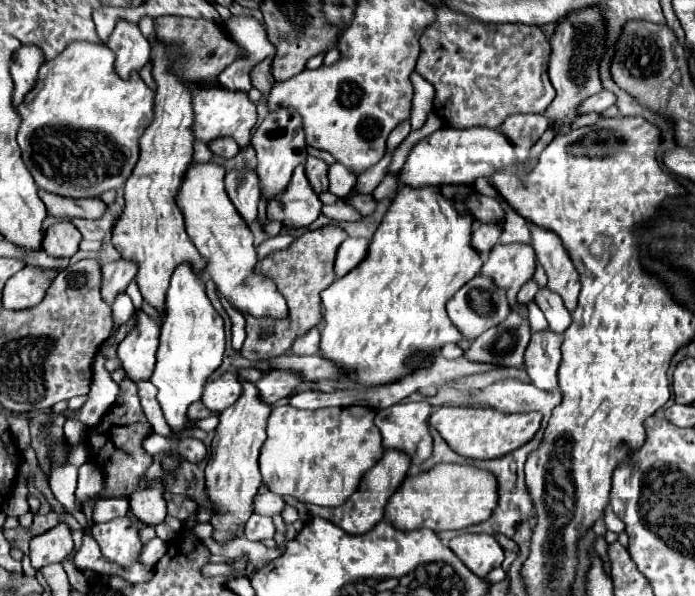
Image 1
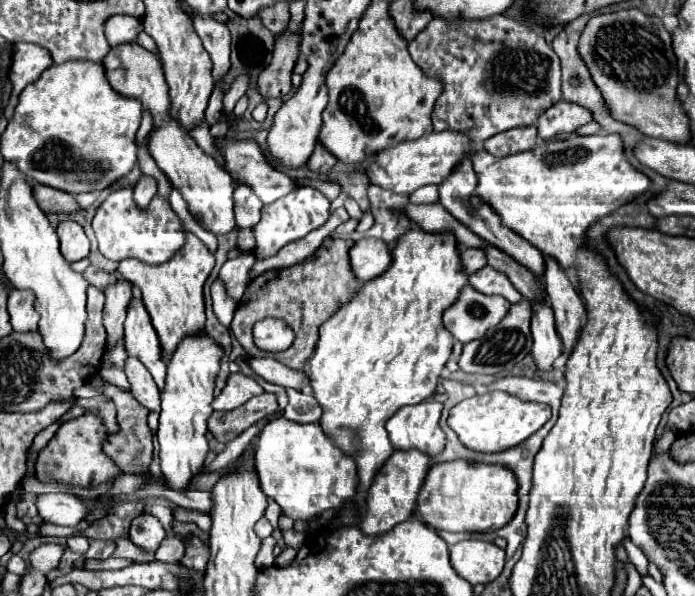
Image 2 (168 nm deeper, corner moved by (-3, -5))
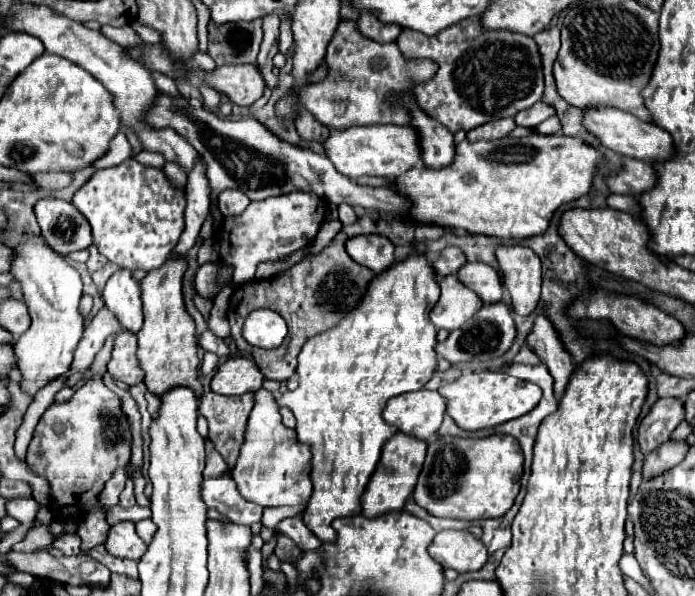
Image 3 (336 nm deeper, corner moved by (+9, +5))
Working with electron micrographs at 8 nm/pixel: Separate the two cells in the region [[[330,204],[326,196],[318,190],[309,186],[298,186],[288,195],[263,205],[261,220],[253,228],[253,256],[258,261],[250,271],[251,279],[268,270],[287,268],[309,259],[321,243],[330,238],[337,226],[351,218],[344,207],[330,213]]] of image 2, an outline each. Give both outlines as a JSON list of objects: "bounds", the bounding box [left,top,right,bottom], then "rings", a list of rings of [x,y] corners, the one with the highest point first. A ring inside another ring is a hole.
[{"bounds":[253,186,330,260],"rings":[[[298,186],[288,195],[263,205],[261,220],[253,228],[253,235],[255,235],[253,256],[258,260],[275,256],[289,242],[299,241],[309,232],[320,228],[330,217],[330,204],[326,196],[318,190],[309,186]]]},{"bounds":[250,207,350,279],"rings":[[[341,207],[338,210],[334,210],[330,214],[328,221],[320,226],[320,228],[309,232],[304,238],[299,239],[299,241],[289,242],[275,256],[255,262],[250,271],[251,279],[268,270],[287,268],[290,265],[299,264],[309,259],[314,251],[321,246],[321,243],[330,238],[335,228],[347,222],[350,218],[346,208]]]}]

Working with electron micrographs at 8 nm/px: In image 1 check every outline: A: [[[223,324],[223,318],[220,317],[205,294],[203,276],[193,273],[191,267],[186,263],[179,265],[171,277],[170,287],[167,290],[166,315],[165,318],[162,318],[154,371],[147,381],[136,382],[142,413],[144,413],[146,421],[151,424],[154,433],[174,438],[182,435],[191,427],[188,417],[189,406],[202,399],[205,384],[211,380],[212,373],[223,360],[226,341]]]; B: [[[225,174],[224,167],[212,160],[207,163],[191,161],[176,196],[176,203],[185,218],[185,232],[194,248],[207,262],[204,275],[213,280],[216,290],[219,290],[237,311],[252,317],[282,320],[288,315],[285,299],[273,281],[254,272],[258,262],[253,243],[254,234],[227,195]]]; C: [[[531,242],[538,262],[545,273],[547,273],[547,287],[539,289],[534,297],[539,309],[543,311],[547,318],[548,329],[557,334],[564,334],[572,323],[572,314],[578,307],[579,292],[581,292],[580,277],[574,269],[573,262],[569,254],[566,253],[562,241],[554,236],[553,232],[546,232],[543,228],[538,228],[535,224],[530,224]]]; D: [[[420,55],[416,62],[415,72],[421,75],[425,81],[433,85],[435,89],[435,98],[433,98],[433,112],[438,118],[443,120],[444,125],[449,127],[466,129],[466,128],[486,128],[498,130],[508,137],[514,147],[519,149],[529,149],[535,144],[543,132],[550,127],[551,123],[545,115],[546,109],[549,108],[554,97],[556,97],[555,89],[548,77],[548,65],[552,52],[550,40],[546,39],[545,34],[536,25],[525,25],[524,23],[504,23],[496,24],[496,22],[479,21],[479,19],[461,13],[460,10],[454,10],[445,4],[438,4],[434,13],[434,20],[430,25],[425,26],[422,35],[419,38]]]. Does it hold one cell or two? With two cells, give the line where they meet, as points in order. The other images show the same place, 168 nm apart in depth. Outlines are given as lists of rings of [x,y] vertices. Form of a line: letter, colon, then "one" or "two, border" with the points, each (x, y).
A: two, border (147, 380), (156, 388), (155, 397), (165, 422), (176, 435)
B: one
C: two, border (546, 287), (555, 292), (560, 297), (564, 306), (572, 313)
D: two, border (544, 114), (511, 114), (497, 127), (498, 129)

